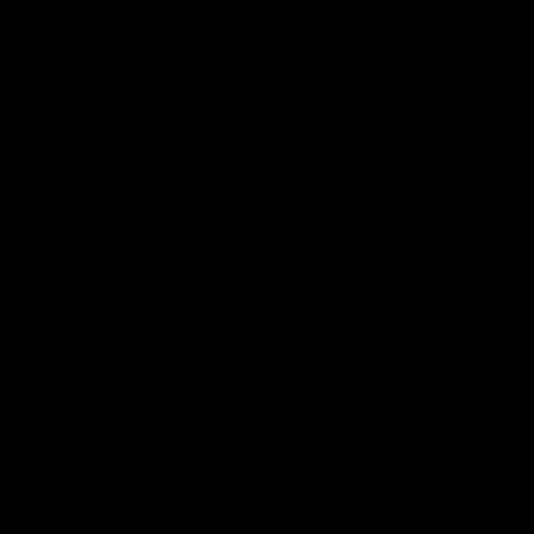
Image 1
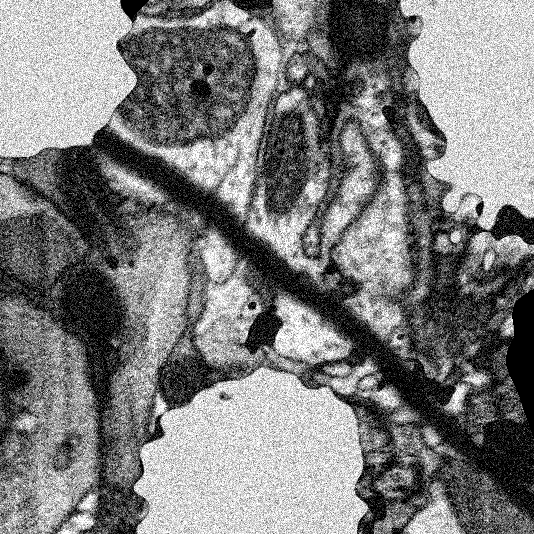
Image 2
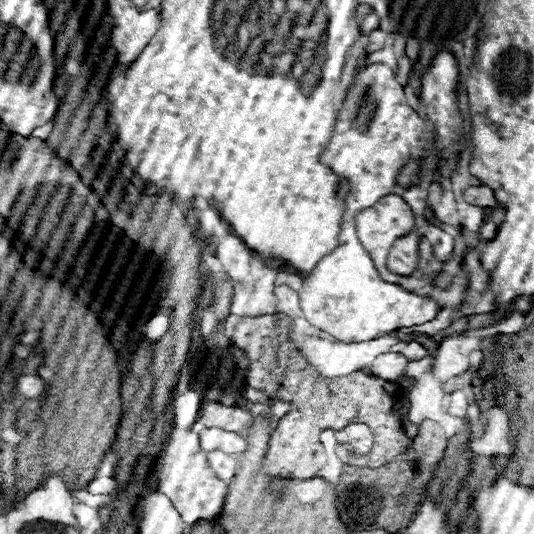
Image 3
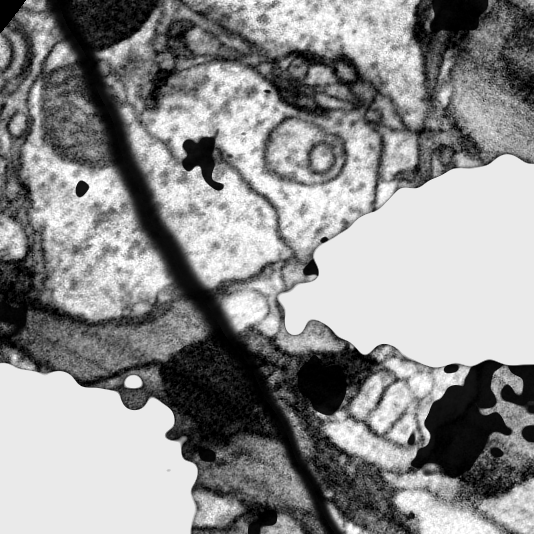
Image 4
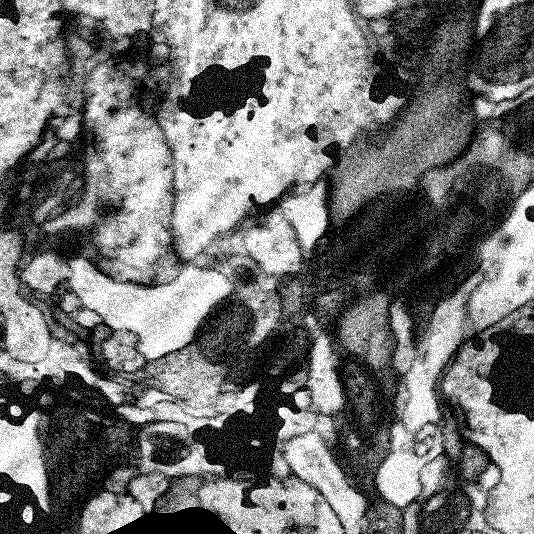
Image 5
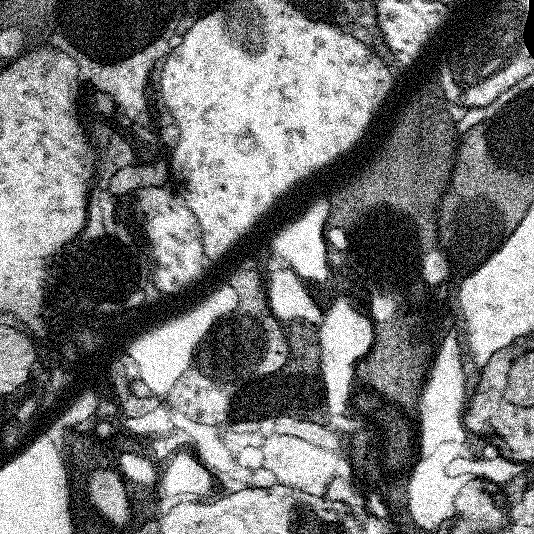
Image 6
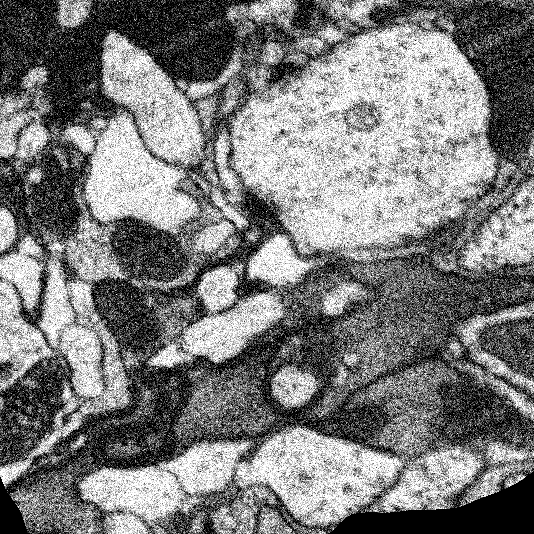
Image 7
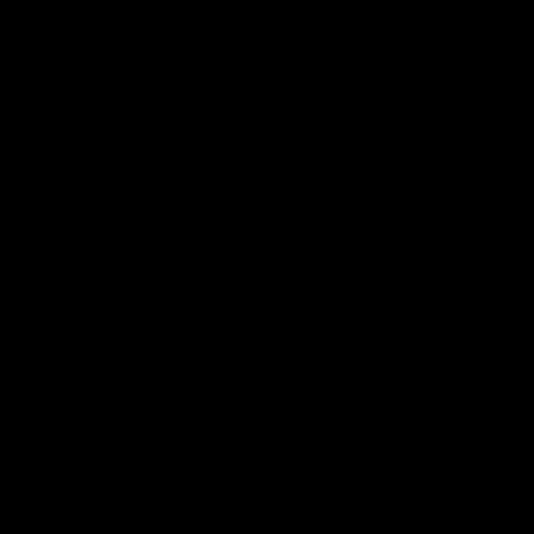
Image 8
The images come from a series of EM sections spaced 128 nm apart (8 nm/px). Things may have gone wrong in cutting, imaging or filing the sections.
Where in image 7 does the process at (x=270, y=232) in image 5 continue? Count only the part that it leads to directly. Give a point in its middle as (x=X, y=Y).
(x=217, y=289)

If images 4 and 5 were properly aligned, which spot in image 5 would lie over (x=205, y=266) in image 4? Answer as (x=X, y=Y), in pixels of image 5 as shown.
(x=249, y=184)

